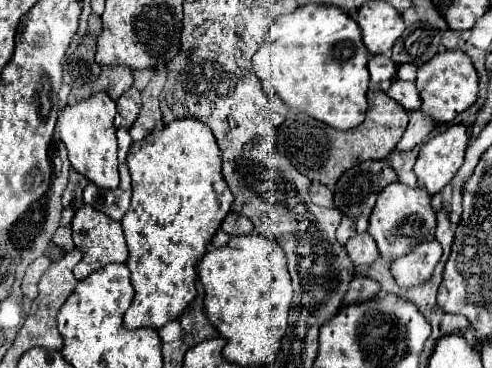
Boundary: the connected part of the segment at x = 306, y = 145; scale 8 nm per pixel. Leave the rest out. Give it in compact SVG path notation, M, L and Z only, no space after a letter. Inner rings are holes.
M374 88L368 92L366 120L352 130L336 130L332 126L324 126L322 122L316 122L306 114L290 110L282 126L278 126L276 130L278 134L276 148L312 182L320 182L332 188L348 168L370 158L372 160L386 158L400 142L406 124L408 124L408 112L400 108L400 104L392 100L384 90Z

